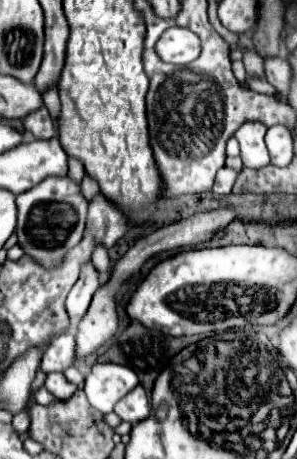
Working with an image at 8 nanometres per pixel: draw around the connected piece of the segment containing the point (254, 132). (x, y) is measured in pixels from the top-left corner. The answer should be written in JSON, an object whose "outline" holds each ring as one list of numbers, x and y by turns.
{"outline":[[246,122,236,130,236,138,240,142,240,158,244,162,244,168,258,170,270,164,268,148,264,144,266,126,258,122]]}

